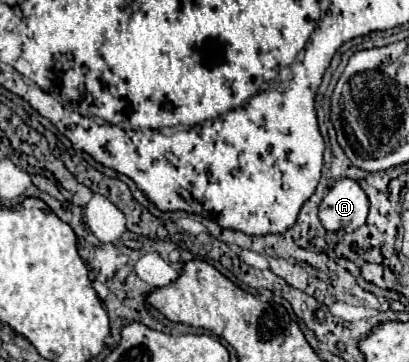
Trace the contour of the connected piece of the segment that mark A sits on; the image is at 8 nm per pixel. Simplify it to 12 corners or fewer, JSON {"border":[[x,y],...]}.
{"border":[[342,178],[318,206],[328,232],[366,222],[368,198]]}

